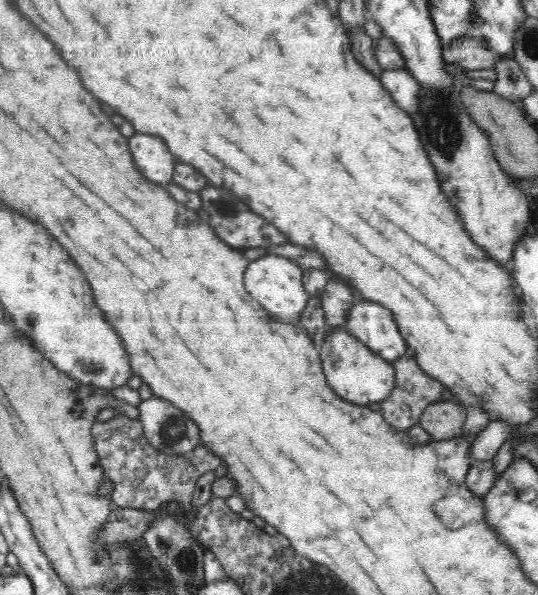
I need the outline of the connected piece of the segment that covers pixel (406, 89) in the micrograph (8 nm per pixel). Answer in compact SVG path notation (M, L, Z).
M407 68L384 70L380 78L382 85L390 92L398 106L406 110L408 115L415 111L419 83Z

